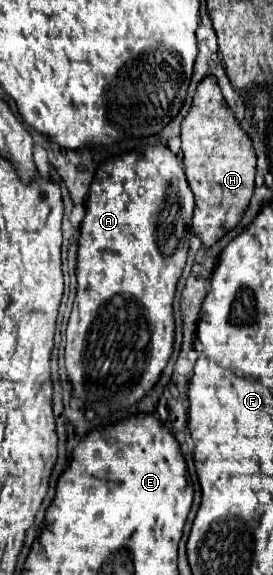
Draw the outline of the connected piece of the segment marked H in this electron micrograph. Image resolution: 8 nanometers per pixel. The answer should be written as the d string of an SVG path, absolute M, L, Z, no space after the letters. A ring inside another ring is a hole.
M205 77L197 87L193 107L181 123L181 141L187 183L195 195L193 233L207 249L243 219L255 189L255 149L223 103L215 77Z

